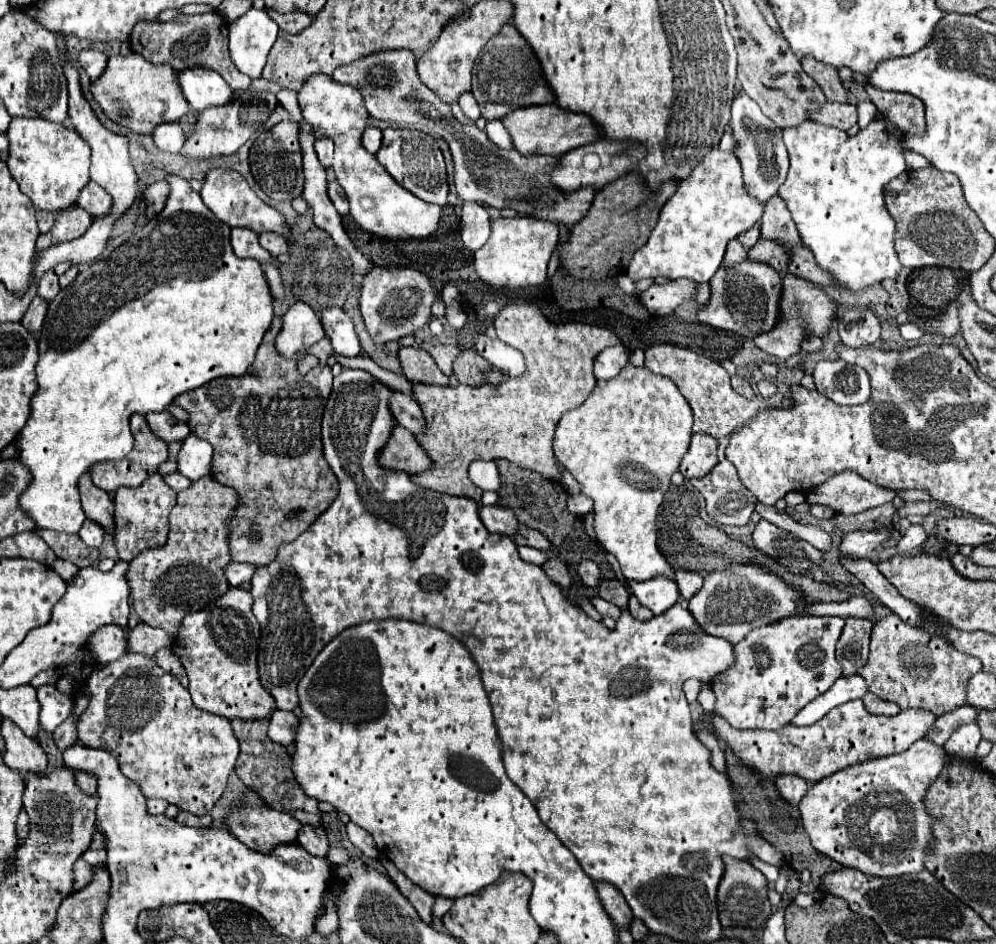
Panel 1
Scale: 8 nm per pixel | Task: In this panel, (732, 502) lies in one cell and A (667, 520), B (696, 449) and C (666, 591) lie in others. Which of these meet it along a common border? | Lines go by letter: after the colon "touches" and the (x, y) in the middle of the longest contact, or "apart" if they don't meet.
A: touches (696, 488)
B: touches (709, 470)
C: apart

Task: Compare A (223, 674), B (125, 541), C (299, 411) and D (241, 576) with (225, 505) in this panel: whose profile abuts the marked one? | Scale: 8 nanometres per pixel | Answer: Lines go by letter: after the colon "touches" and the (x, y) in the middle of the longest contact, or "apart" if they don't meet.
A: touches (199, 610)
B: touches (167, 534)
C: touches (236, 511)
D: touches (225, 574)

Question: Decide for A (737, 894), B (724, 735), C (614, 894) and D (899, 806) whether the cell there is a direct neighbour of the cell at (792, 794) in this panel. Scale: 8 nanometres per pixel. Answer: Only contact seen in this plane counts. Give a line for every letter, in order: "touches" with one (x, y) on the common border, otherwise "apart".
A: apart
B: touches (795, 775)
C: apart
D: touches (803, 796)

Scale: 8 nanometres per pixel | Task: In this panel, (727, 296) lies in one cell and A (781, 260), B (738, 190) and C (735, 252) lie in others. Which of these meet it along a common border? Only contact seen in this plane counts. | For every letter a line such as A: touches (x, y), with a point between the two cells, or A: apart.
A: touches (764, 263)
B: touches (714, 273)
C: touches (733, 266)

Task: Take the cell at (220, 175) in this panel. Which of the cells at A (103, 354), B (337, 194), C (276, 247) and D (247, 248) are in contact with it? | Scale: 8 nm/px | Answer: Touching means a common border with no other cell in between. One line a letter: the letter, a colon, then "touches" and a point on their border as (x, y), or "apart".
A: touches (212, 211)
B: apart
C: touches (276, 233)
D: touches (246, 227)

